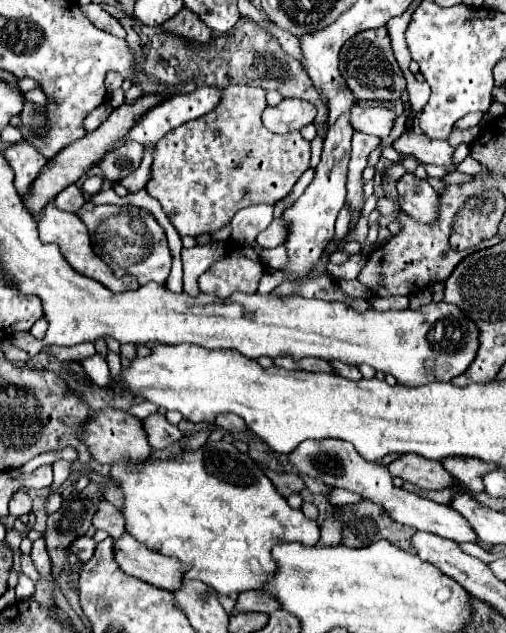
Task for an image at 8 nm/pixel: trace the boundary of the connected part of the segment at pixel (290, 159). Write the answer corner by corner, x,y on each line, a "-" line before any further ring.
232,85
220,91
220,103
210,113
198,117
198,121
188,121
186,125
180,125
178,129
166,133
162,141
158,141
152,161
154,179
148,181
146,189
154,191
148,195
160,201
164,213
168,215
170,223
176,227
180,237
216,233
234,217
236,211
244,207
258,203
274,205
292,191
294,183
310,167
310,143
300,133
288,135
270,133
260,121
264,109
266,109
264,89

